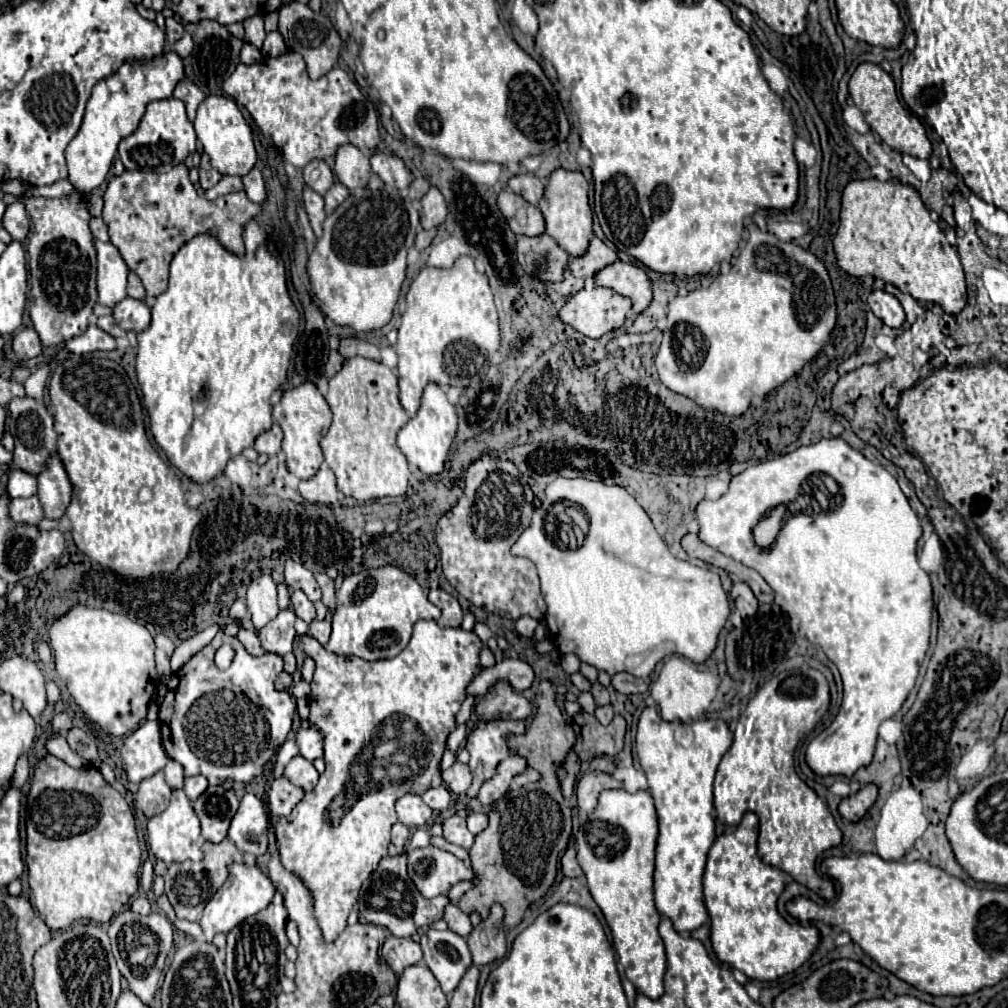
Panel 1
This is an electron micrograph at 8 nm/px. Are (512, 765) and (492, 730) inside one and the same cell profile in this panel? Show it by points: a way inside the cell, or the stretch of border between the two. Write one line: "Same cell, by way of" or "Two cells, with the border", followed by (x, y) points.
Two cells, with the border (476, 798), (481, 785), (494, 775), (495, 767), (512, 754)

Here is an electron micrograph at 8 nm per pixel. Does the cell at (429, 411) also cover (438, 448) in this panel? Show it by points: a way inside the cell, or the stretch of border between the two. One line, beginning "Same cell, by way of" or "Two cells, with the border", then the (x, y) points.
Same cell, by way of (434, 430)

